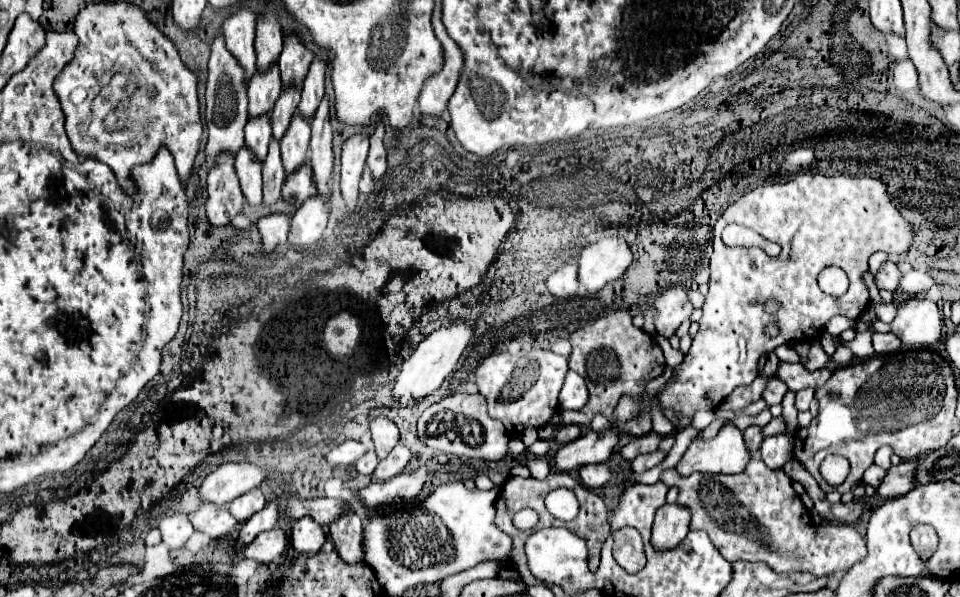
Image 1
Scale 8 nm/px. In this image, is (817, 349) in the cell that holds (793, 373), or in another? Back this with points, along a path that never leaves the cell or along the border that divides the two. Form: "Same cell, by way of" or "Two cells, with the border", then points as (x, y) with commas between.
Two cells, with the border (805, 365), (805, 368), (807, 368), (807, 370), (810, 371), (820, 370), (821, 368), (829, 367)

